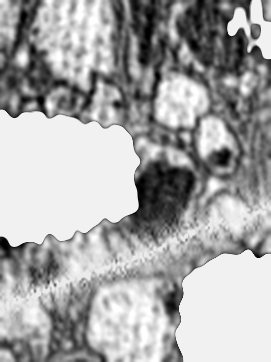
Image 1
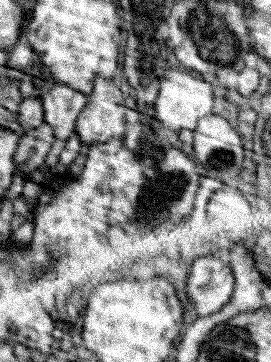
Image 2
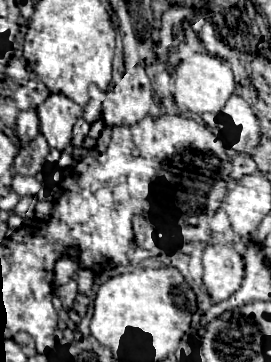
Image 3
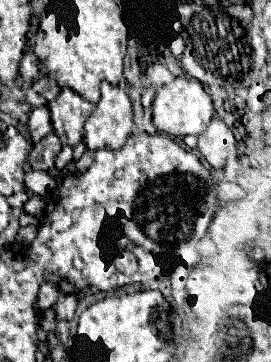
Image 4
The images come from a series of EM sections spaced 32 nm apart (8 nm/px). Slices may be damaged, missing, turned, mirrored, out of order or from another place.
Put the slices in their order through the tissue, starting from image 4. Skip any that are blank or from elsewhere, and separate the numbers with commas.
4, 3, 1, 2

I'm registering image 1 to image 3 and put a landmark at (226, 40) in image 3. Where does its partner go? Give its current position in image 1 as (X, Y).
(201, 58)

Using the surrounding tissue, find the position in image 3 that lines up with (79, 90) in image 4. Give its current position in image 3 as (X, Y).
(68, 94)

